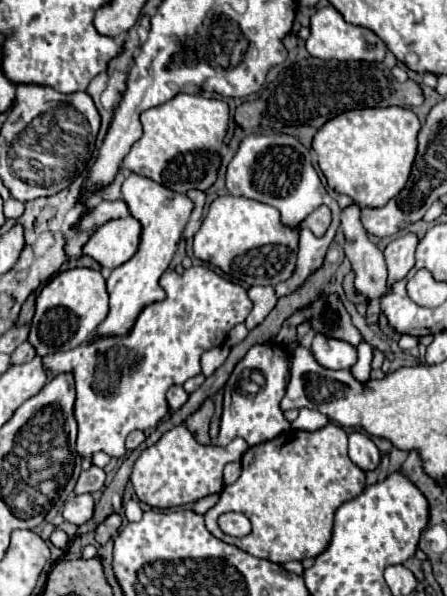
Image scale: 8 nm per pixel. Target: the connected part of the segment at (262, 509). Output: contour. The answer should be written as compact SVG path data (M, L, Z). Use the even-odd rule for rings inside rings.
M327 423L317 431L291 429L289 433L283 433L273 441L249 447L241 459L241 465L243 465L241 477L233 485L225 487L219 503L205 513L205 525L209 533L215 535L217 539L235 545L237 549L253 557L269 559L273 563L287 563L291 559L301 561L305 557L317 557L321 551L325 551L331 539L333 515L337 507L357 497L365 489L365 473L361 473L361 469L357 469L357 465L353 465L353 461L349 461L347 455L347 433L343 427L335 423ZM227 511L239 511L251 521L253 529L247 537L231 537L217 527L217 517Z

